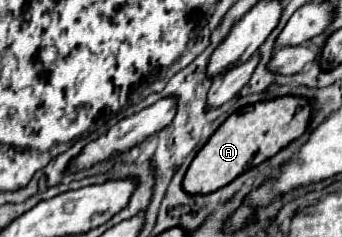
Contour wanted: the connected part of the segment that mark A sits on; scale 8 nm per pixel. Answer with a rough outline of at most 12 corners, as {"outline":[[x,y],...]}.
{"outline":[[291,95],[233,113],[191,161],[183,191],[207,195],[307,129]]}

